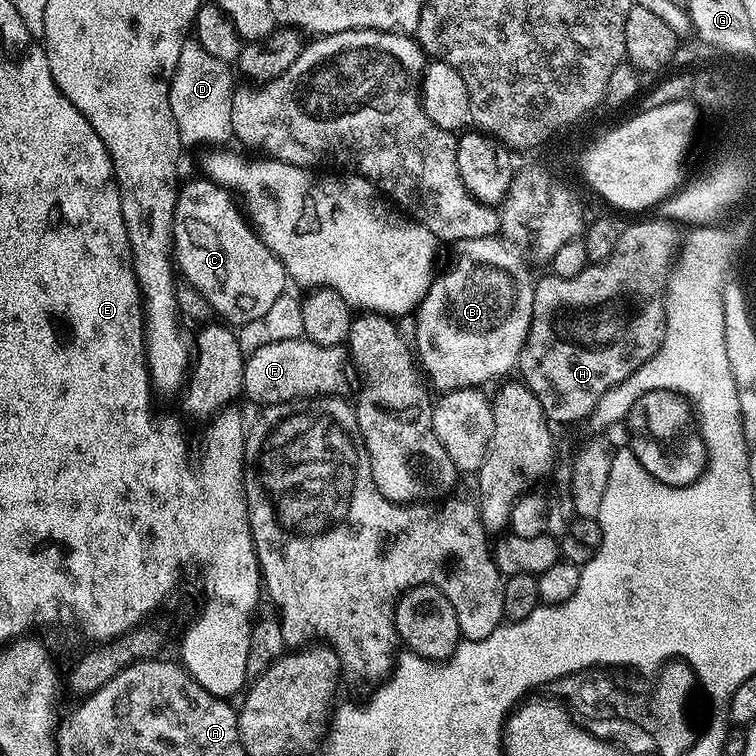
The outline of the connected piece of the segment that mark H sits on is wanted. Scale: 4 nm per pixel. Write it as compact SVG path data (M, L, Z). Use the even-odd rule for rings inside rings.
M660 218L644 220L629 228L627 225L620 233L614 254L610 254L610 258L601 264L589 263L582 274L574 274L574 278L545 274L541 280L539 277L535 281L532 321L520 351L518 376L532 391L534 398L538 398L553 425L587 421L598 398L602 398L606 390L622 382L655 354L664 337L662 291L674 252L672 228L671 223Z

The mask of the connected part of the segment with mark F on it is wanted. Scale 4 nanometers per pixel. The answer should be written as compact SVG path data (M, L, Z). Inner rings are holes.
M301 338L299 340L275 340L258 350L247 353L244 362L244 391L259 406L270 404L287 404L289 400L310 400L313 396L347 397L352 388L350 370L350 353L344 344L334 346L318 346L313 340Z

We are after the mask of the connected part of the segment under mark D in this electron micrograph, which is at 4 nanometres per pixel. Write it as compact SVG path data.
M185 39L178 54L176 73L172 75L172 83L168 86L170 110L185 145L202 140L216 144L233 139L231 110L234 83L228 68L231 67L225 61L214 58L214 54L206 54L204 47L196 43L195 39Z

